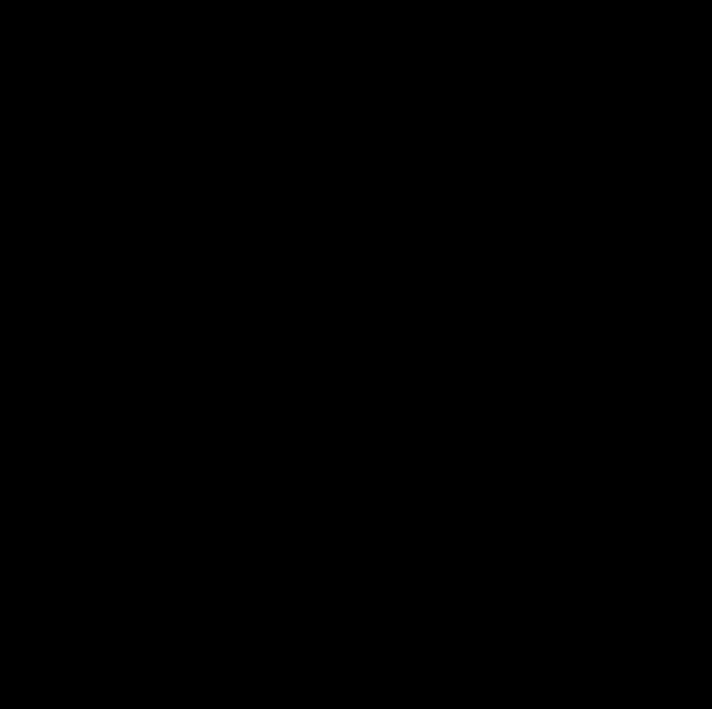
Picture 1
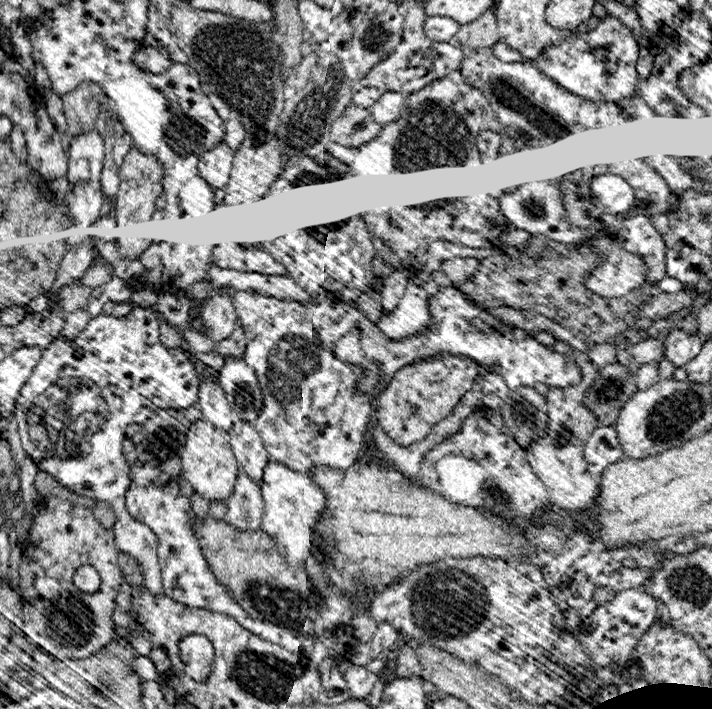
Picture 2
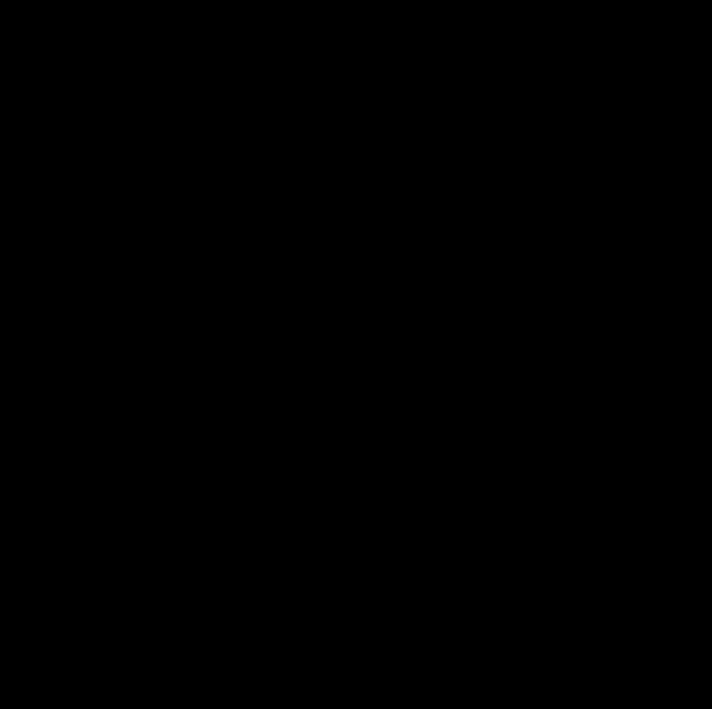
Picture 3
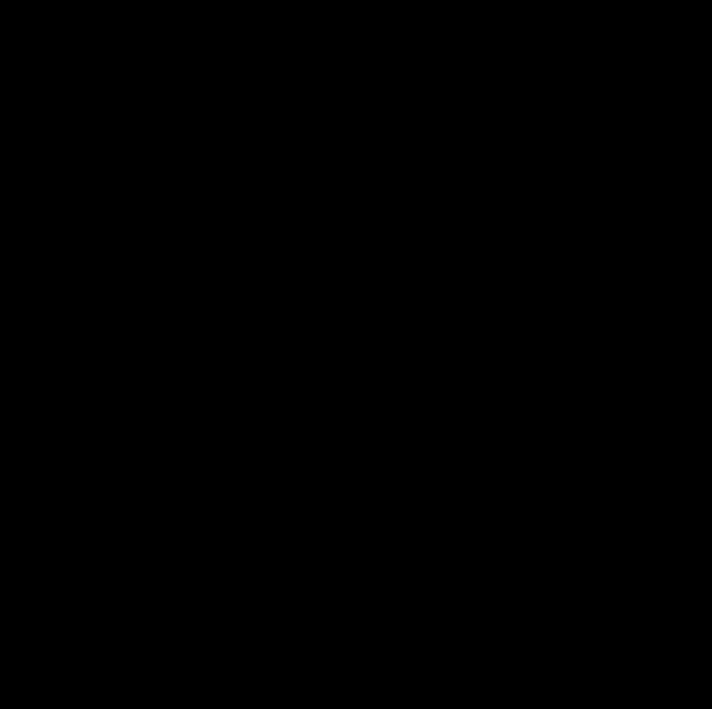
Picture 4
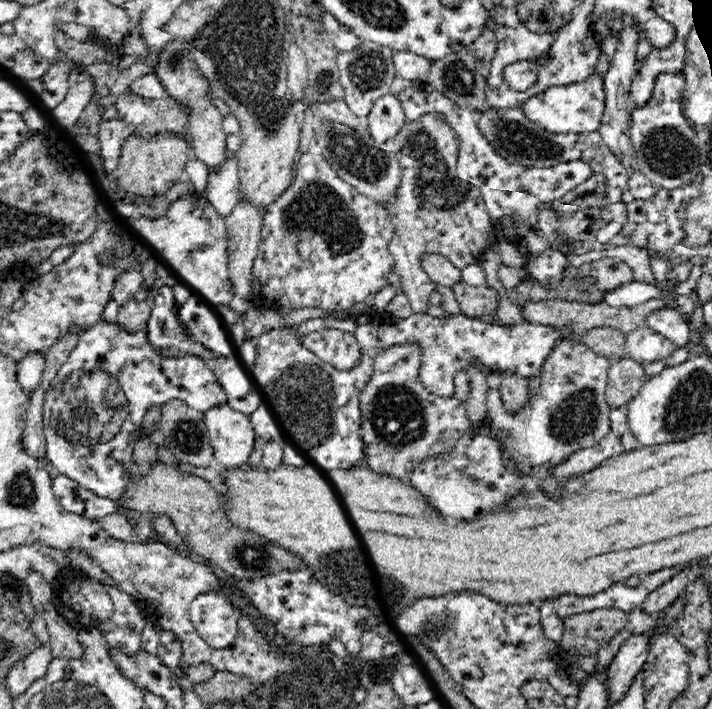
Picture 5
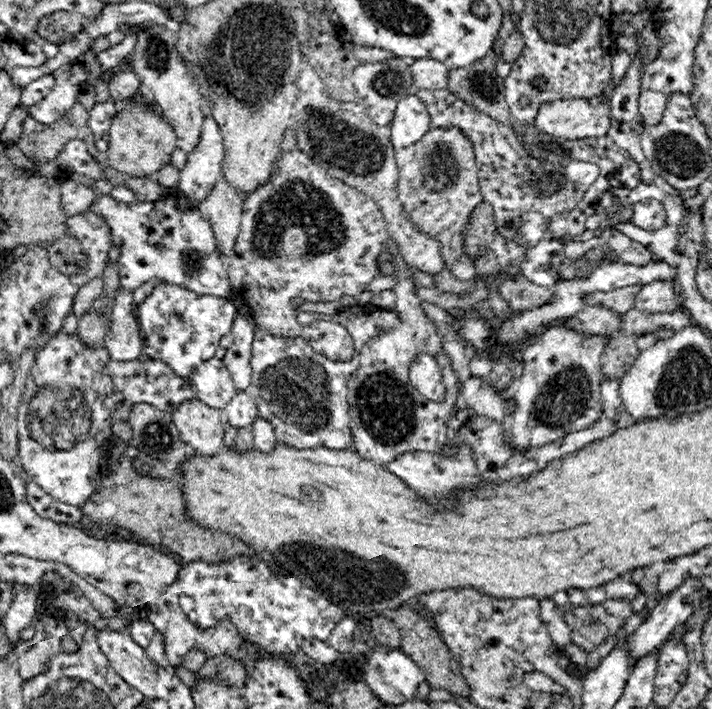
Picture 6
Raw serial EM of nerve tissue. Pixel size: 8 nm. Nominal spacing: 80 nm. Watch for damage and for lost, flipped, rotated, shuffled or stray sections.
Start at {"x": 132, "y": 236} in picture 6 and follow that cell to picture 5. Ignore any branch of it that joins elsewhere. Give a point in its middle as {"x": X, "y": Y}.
{"x": 184, "y": 254}

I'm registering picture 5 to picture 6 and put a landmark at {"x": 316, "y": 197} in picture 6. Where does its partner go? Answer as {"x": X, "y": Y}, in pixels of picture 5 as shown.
{"x": 330, "y": 200}

